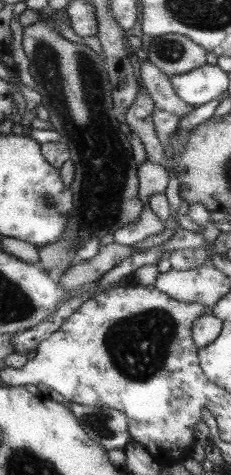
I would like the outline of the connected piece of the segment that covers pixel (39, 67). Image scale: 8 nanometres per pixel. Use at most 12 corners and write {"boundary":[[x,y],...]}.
{"boundary":[[39,19],[22,30],[40,105],[69,150],[72,210],[37,247],[77,247],[134,222],[128,138],[100,57]]}

